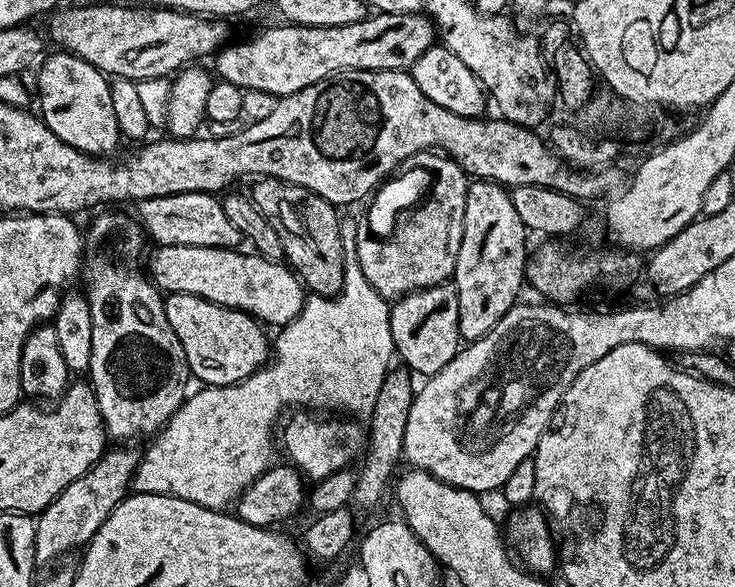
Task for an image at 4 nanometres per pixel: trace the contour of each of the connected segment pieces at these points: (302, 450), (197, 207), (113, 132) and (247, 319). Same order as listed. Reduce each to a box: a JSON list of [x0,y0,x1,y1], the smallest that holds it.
[[284,410,366,481],[135,192,242,248],[39,50,122,158],[164,292,270,388]]

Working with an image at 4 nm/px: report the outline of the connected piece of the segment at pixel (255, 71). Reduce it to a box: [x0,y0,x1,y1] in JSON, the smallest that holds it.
[215,12,438,98]

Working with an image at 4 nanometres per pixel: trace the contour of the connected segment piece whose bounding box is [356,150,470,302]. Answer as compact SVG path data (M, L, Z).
M435 151L419 152L410 158L406 158L400 165L404 168L412 168L412 164L432 164L432 168L440 168L440 184L436 184L436 196L396 232L396 240L392 244L376 244L376 240L356 240L356 253L358 262L362 266L362 274L378 294L382 294L384 299L395 302L401 296L408 296L411 292L417 292L423 288L429 288L435 284L442 284L452 280L452 272L456 269L458 262L458 246L462 246L462 226L466 218L466 194L470 177L468 173L462 171L454 161L448 159L443 154Z

